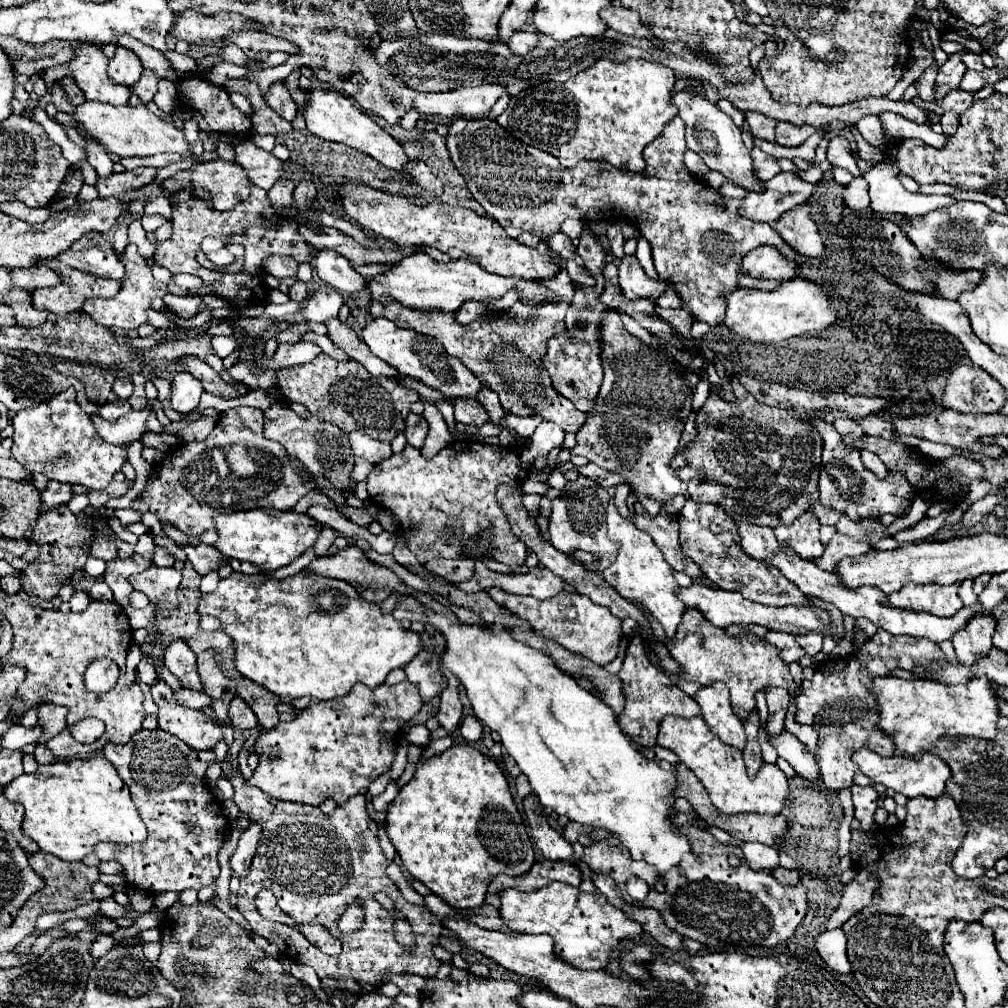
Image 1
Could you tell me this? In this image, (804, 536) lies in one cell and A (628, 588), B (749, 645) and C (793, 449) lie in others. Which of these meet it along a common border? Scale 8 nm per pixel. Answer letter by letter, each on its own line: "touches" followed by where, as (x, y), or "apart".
A: apart
B: apart
C: touches (790, 522)

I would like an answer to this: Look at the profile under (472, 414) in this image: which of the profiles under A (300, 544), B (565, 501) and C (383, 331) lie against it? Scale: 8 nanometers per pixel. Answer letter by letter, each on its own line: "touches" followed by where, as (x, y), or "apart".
A: apart
B: apart
C: touches (463, 397)

